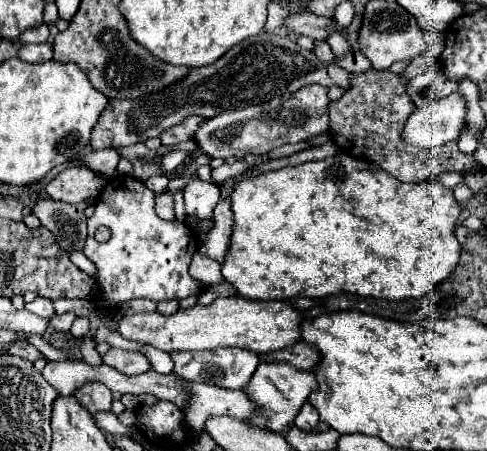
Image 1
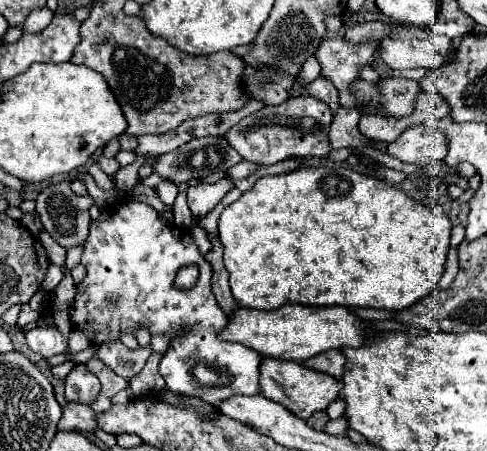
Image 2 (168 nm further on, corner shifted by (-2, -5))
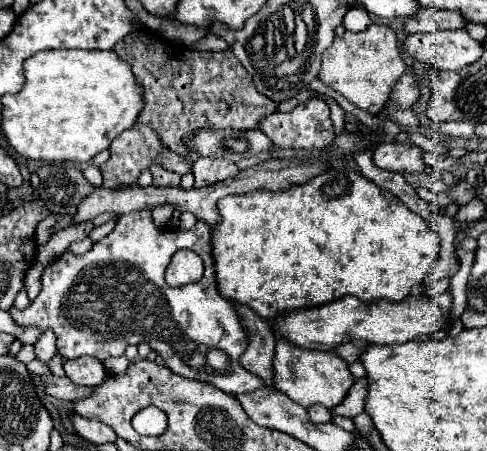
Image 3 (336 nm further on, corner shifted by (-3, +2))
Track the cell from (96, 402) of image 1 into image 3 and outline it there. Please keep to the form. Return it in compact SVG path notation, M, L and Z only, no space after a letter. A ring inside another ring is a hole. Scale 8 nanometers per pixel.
M92 356L66 360L64 362L64 372L72 382L76 382L80 386L98 386L106 378L104 364L96 358L92 358Z

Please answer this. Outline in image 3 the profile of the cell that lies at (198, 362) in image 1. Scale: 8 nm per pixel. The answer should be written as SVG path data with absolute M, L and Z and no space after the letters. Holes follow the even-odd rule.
M150 208L124 214L118 218L116 228L100 242L96 242L86 254L74 256L64 252L58 260L54 260L42 274L42 292L38 298L26 310L10 308L10 316L22 326L40 324L44 330L52 328L56 334L56 348L68 360L86 354L98 360L106 360L110 356L122 356L130 344L148 342L152 350L162 354L164 366L182 378L212 384L232 396L254 392L264 386L264 380L244 370L240 364L240 356L248 346L248 338L232 304L218 296L214 260L210 252L210 230L204 222L196 222L192 230L172 230L168 226L156 226ZM180 248L188 248L200 254L204 260L204 276L194 284L172 288L166 284L164 272L172 260L172 254Z

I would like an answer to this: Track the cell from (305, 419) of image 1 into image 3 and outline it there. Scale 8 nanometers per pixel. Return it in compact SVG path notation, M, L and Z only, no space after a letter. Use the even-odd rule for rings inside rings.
M320 404L308 408L308 416L310 416L310 420L316 422L316 424L320 424L320 422L330 422L330 420L332 420L330 410L324 408L324 406L320 406Z

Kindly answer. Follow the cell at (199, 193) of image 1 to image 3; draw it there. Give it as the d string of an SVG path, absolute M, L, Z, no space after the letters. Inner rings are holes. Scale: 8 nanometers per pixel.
M198 158L192 162L192 174L196 178L194 188L206 188L220 180L236 176L238 166L228 164L226 160L210 160L210 158Z

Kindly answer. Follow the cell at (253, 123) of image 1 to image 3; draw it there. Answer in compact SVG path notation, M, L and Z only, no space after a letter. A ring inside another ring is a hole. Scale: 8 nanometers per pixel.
M312 98L304 104L298 104L294 110L290 112L274 112L270 116L264 116L260 120L258 126L260 132L264 132L270 142L278 148L318 148L318 150L328 150L334 144L334 128L332 128L332 120L330 120L330 108L326 104L326 100L322 98Z

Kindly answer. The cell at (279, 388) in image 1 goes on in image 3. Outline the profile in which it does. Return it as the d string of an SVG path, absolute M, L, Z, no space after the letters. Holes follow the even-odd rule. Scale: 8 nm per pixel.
M286 340L276 344L274 352L274 388L292 398L296 404L310 408L314 404L322 404L328 410L338 406L354 384L352 374L348 372L348 364L336 356L336 352L318 352L318 350L302 350Z

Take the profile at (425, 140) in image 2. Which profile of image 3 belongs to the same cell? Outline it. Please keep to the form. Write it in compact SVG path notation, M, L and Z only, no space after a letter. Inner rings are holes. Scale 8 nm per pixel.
M382 142L374 150L374 164L392 172L424 172L424 154L416 144Z

